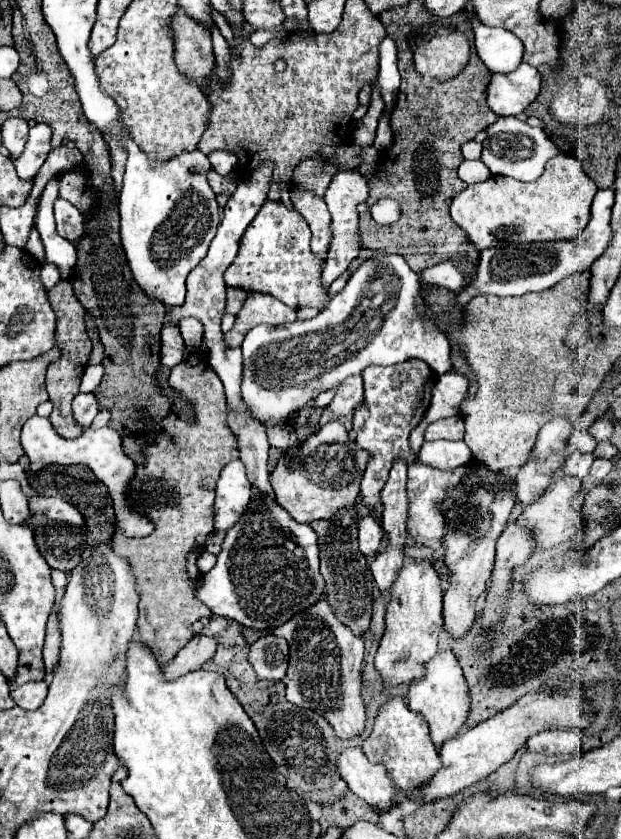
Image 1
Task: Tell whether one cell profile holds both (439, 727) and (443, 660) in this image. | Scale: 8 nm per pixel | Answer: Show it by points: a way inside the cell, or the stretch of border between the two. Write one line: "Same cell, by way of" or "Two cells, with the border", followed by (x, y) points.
Same cell, by way of (440, 694)

